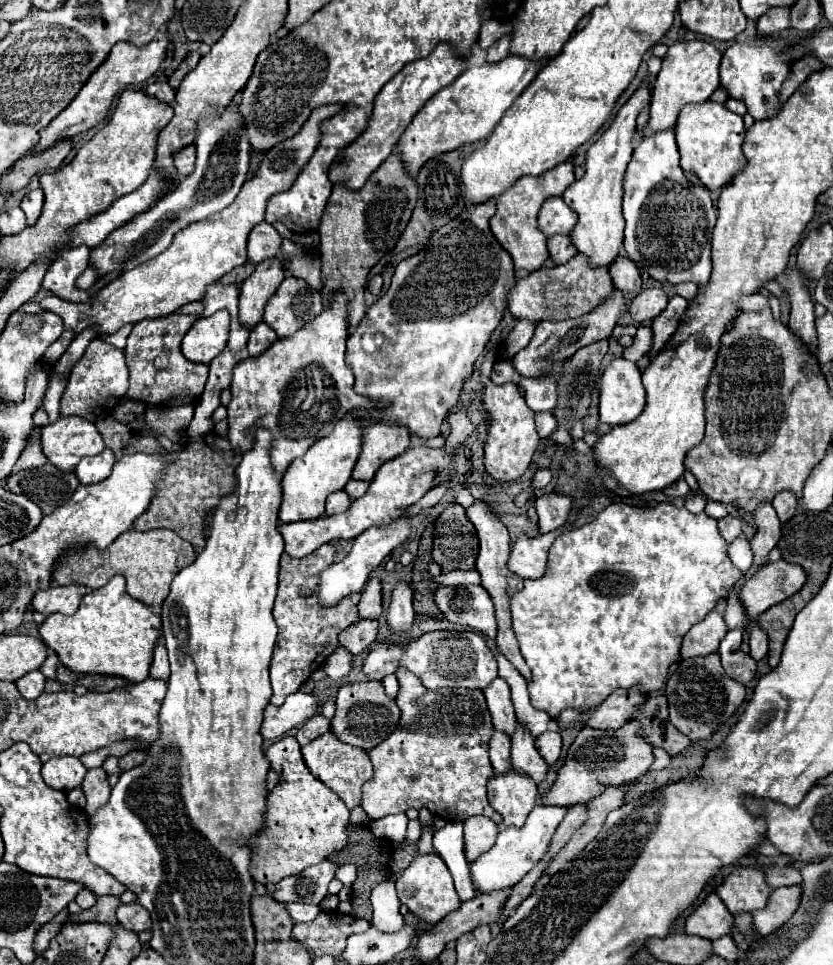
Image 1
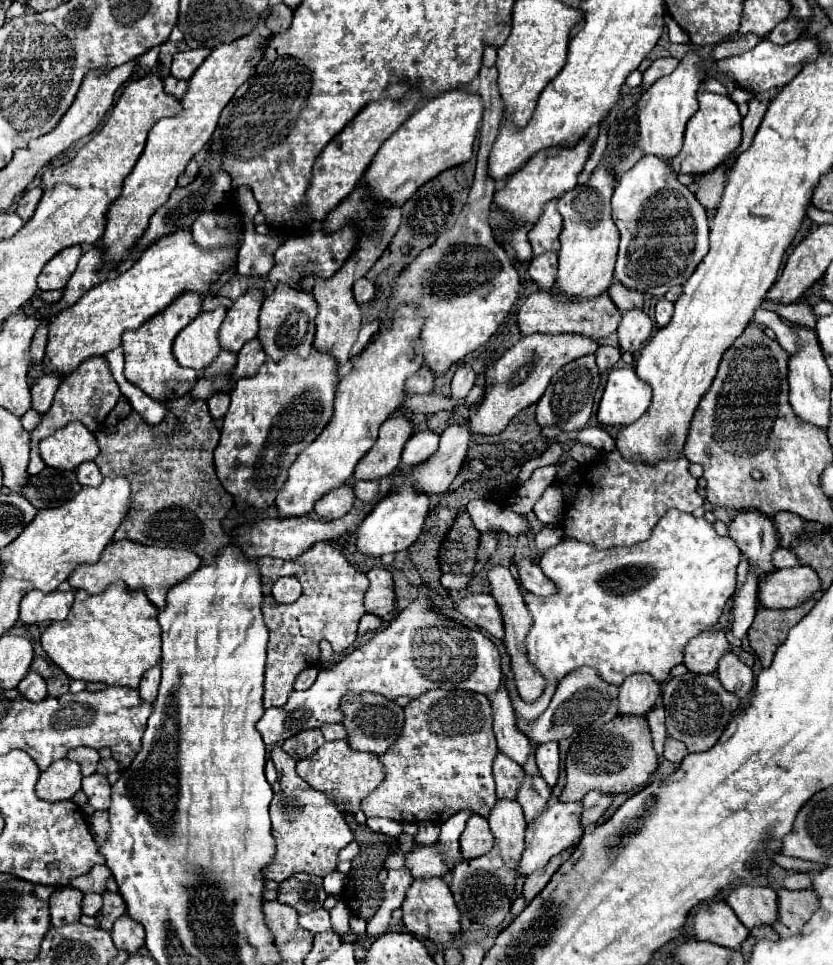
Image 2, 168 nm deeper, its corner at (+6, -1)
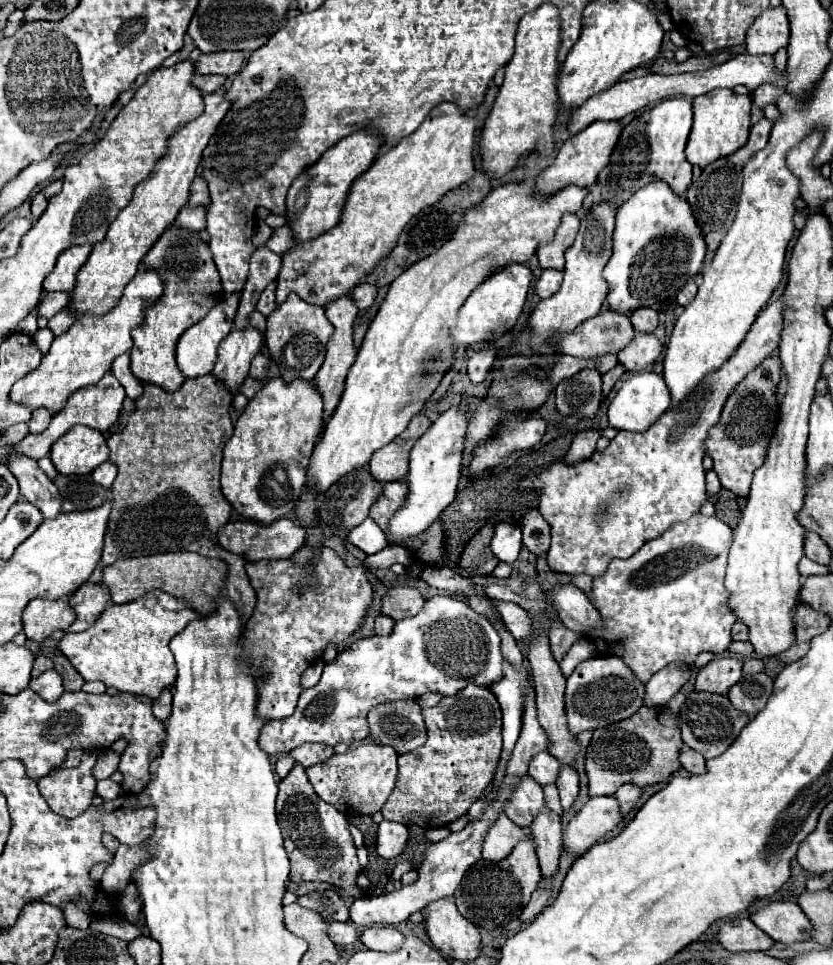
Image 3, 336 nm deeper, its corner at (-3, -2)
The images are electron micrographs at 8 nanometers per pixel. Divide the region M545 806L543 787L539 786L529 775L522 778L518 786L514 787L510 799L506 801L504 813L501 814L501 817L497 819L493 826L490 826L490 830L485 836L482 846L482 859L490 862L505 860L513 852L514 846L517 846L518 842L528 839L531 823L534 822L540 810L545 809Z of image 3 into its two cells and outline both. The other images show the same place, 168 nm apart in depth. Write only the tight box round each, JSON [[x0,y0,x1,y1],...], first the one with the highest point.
[[504,775,545,830],[482,814,530,862]]

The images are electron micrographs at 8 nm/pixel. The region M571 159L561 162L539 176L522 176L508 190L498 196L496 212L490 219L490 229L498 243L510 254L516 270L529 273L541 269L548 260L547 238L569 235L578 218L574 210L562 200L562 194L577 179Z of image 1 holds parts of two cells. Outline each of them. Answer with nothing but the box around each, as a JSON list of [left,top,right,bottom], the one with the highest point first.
[[490,159,577,273],[537,197,578,238]]

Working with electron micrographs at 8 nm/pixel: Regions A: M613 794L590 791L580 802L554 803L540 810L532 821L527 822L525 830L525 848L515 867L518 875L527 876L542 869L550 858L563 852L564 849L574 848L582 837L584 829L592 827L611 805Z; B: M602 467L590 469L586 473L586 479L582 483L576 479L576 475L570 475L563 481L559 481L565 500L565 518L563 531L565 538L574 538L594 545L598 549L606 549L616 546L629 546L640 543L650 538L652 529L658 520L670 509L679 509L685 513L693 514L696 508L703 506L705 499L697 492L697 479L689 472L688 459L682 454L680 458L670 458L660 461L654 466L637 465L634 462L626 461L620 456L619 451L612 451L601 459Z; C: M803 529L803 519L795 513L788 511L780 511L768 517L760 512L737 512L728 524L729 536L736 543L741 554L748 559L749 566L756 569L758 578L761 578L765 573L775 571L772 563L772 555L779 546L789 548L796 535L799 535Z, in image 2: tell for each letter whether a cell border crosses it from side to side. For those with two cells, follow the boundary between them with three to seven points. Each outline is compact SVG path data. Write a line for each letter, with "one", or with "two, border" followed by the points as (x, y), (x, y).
A: two, border (579, 802), (581, 806), (579, 823), (583, 829)
B: one
C: two, border (771, 517), (775, 531), (779, 545)

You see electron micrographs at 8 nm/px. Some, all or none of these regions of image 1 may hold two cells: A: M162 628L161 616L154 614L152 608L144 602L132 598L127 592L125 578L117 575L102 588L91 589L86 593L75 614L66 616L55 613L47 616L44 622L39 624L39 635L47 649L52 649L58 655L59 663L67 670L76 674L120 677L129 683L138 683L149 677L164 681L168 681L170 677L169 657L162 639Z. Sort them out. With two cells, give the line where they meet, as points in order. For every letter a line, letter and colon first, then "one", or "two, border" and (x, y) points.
A: two, border (161, 637), (156, 642), (154, 648), (152, 661), (148, 669), (149, 676)

